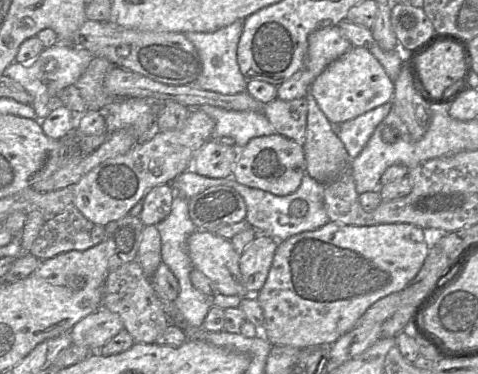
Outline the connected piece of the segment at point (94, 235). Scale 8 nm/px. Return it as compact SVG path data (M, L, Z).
M72 206L45 222L30 253L42 261L73 250L85 251L104 239L105 226L89 221Z

